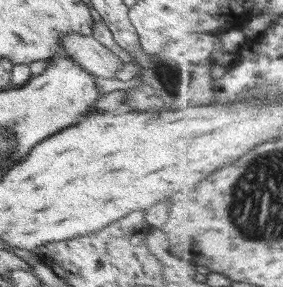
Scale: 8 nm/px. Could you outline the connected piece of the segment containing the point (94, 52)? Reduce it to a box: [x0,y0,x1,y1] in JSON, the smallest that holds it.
[59,31,125,79]

